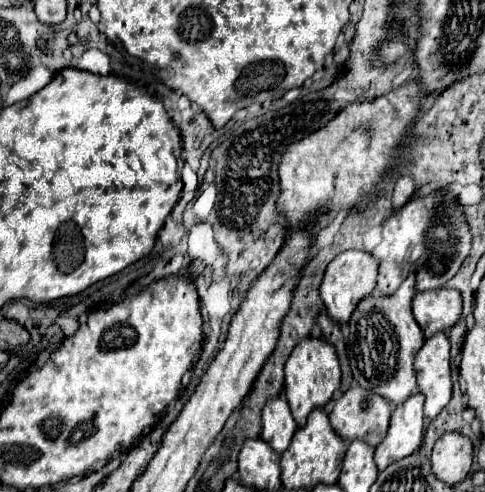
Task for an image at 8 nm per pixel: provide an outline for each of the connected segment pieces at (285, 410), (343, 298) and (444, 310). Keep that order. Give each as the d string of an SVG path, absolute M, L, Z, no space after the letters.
M277 396L269 400L269 404L263 408L263 430L261 438L267 440L267 444L277 452L285 452L291 444L291 438L297 430L297 424L291 416L289 404L283 396Z
M347 250L341 252L325 270L325 278L321 282L319 294L321 300L325 304L327 316L337 322L337 324L347 324L353 310L357 308L357 304L365 298L371 296L375 290L375 280L377 280L377 262L373 260L373 256L369 252L363 250Z
M451 288L417 292L413 300L413 318L421 326L425 338L445 332L461 318L461 294Z

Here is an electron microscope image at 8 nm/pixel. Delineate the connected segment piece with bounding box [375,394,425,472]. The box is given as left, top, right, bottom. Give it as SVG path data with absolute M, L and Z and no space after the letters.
M413 394L391 414L385 440L375 448L375 464L383 472L389 464L417 452L423 438L423 396Z

